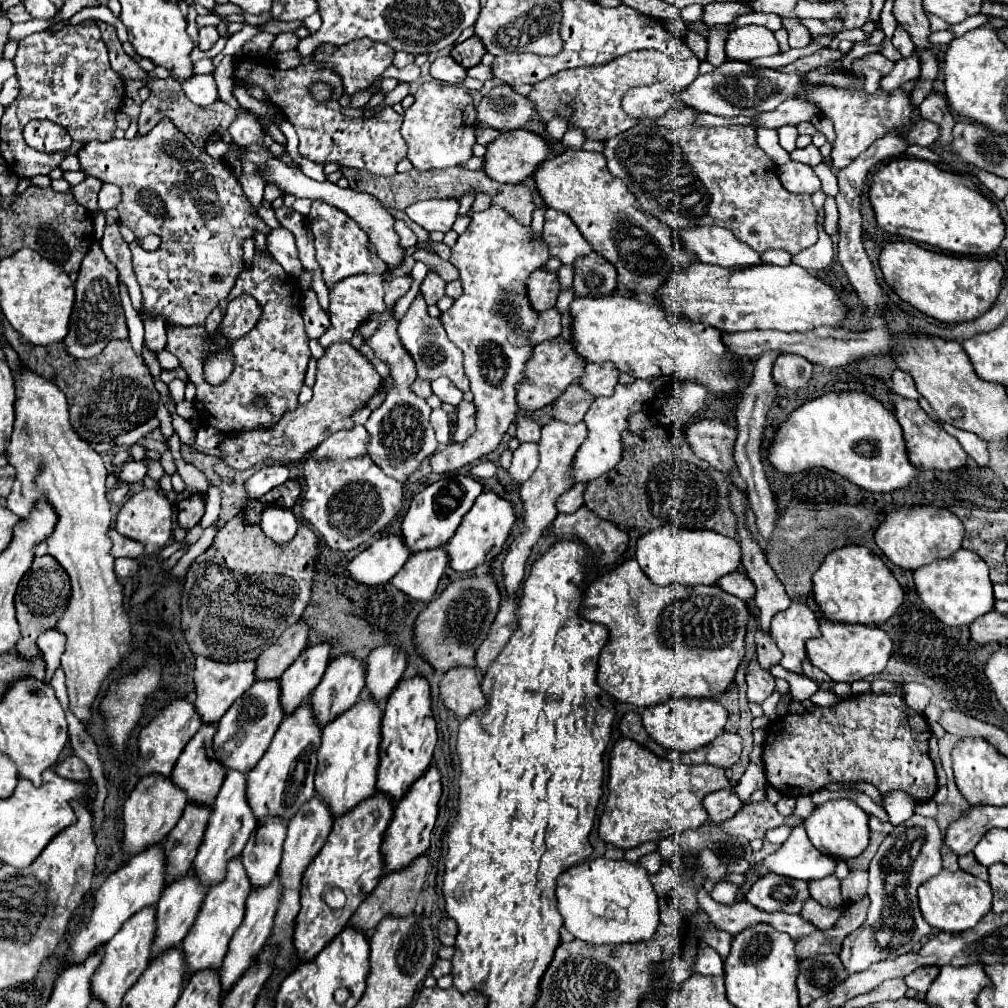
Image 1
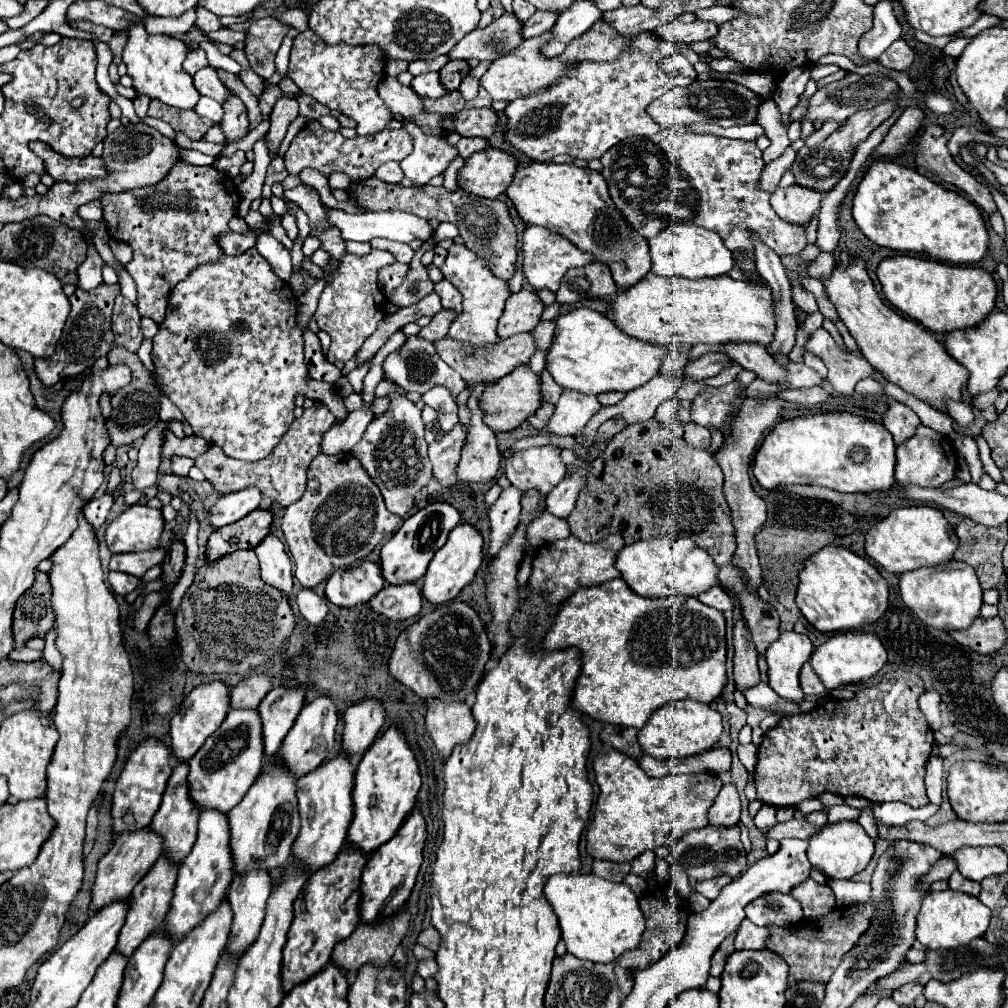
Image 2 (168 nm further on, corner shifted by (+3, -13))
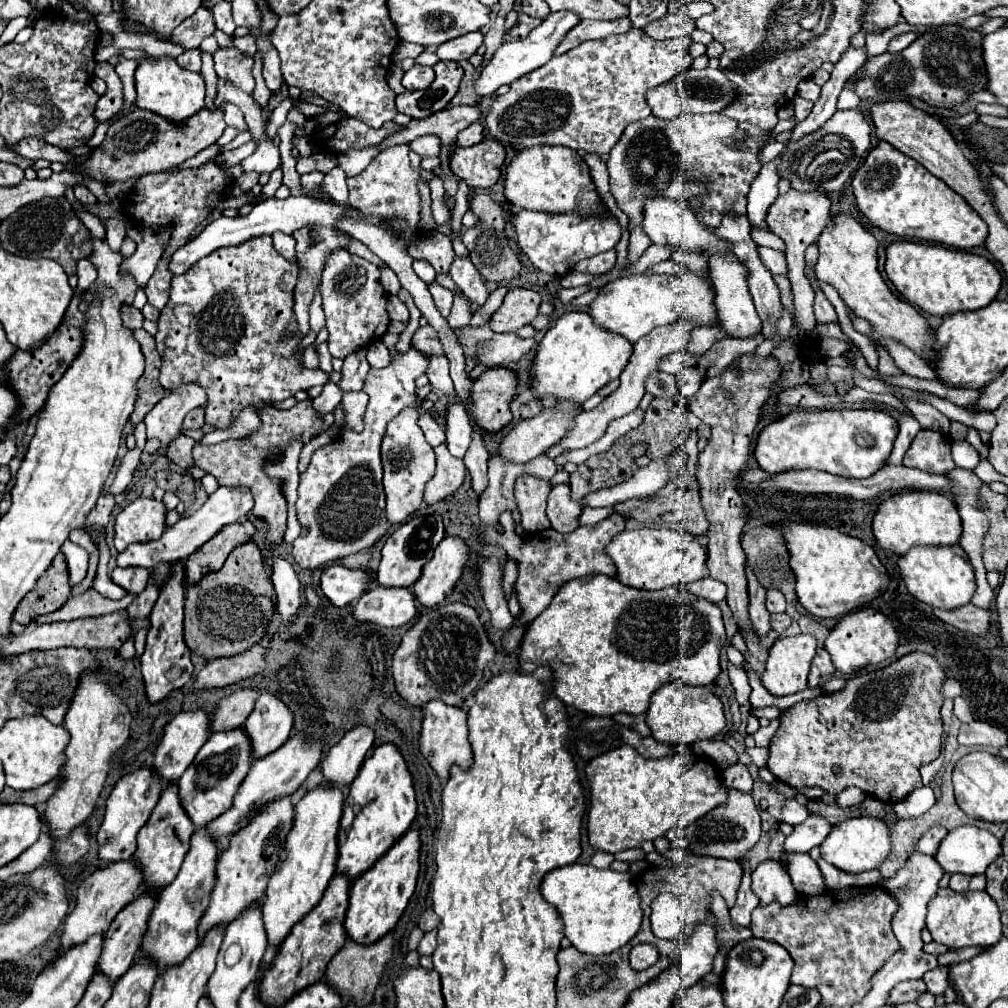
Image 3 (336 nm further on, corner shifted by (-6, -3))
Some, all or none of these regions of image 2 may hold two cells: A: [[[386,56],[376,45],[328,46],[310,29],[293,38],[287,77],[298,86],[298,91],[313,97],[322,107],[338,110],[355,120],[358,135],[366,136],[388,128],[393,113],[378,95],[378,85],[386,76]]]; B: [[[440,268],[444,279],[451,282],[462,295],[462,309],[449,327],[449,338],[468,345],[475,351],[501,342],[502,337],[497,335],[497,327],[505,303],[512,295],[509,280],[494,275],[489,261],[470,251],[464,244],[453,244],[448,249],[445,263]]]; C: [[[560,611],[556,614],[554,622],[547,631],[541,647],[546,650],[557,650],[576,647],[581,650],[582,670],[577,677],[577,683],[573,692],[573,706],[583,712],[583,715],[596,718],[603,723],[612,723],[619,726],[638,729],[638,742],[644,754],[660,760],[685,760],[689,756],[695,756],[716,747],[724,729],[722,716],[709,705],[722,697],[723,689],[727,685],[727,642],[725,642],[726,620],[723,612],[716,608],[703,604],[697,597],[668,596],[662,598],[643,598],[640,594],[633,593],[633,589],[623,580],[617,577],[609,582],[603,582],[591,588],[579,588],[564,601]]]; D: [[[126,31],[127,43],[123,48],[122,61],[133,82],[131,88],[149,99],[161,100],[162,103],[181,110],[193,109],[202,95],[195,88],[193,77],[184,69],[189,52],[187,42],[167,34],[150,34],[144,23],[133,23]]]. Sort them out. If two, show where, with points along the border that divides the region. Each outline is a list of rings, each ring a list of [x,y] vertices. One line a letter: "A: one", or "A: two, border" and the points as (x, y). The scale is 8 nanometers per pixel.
A: one
B: one
C: two, border (708, 705), (689, 698), (668, 701), (661, 705), (638, 729)
D: one

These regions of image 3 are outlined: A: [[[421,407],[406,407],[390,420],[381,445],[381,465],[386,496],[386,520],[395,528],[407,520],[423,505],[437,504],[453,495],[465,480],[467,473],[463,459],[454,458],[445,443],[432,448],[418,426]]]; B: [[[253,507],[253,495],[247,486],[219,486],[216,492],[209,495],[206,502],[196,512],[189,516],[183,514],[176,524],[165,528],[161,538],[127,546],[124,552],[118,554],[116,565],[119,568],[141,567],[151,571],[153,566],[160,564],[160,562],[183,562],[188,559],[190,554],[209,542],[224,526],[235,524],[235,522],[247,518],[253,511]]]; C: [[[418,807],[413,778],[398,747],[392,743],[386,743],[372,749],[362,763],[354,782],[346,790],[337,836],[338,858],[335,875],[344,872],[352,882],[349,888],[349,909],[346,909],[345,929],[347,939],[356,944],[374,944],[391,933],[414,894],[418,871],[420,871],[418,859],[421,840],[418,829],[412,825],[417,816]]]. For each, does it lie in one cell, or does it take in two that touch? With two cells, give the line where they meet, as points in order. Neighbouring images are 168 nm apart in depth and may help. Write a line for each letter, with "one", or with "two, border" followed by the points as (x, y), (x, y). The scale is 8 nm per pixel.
A: two, border (434, 448), (435, 469), (431, 478), (424, 486), (422, 500), (424, 504)
B: one
C: two, border (412, 827), (368, 869), (351, 881)

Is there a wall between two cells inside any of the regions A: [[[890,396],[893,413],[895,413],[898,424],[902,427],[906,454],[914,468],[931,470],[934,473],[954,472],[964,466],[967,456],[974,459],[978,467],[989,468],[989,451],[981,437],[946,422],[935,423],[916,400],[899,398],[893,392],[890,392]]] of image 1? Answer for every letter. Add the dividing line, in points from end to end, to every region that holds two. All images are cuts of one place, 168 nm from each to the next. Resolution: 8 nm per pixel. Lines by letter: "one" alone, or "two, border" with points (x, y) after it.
A: two, border (939, 423), (959, 442), (967, 455)

